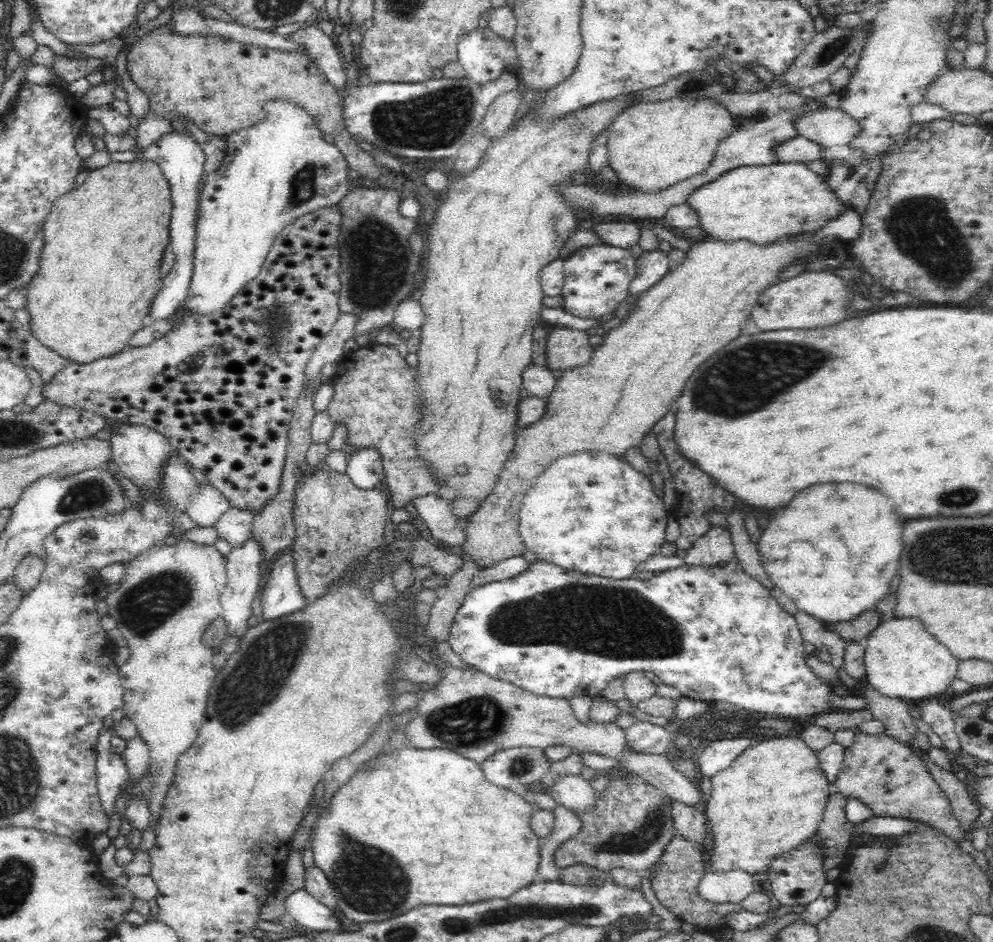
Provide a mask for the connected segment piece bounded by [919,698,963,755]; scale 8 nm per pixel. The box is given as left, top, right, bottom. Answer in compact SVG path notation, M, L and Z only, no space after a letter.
M933 698L926 704L919 705L920 717L943 742L943 748L957 755L963 751L960 739L955 731L952 712L947 705Z

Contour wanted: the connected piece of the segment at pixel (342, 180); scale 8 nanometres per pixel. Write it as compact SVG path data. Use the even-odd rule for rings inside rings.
M270 99L261 109L264 110L265 115L264 118L260 118L260 122L256 122L252 127L234 131L233 134L226 137L227 150L225 157L222 159L222 164L206 177L205 185L201 192L200 216L197 218L195 227L196 238L194 256L192 256L192 276L184 302L185 308L189 313L206 314L214 310L220 310L232 296L238 294L240 288L246 286L248 282L257 277L275 238L285 226L294 222L296 218L315 212L317 209L338 205L346 198L348 191L352 189L350 188L350 178L348 177L349 164L345 156L334 144L324 142L324 138L322 138L324 132L320 131L320 124L315 121L315 118L312 118L312 115L308 114L308 111L304 111L304 108L300 107L300 104L292 103L292 100L286 99Z

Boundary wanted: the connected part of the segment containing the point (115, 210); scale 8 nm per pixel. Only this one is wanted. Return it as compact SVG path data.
M143 157L129 163L110 161L108 165L102 168L91 170L90 175L81 186L61 194L52 206L50 215L45 219L43 226L44 246L39 267L35 277L27 284L27 295L25 296L27 298L25 308L30 316L30 331L40 340L42 345L67 358L71 363L78 364L119 354L125 347L129 346L132 334L143 328L143 320L150 310L152 298L156 296L156 292L160 290L163 283L162 275L159 272L164 256L163 250L168 248L171 242L170 222L174 206L171 185L163 175L159 164Z

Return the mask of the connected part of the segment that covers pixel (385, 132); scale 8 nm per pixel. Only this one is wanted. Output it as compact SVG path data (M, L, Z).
M306 26L289 34L306 50L333 86L344 106L342 130L362 138L376 148L408 158L448 158L454 156L476 132L480 131L486 111L502 94L515 90L520 81L517 72L502 74L494 82L480 86L466 78L440 78L418 84L374 83L358 86L346 78L346 65L334 47L330 35L316 26Z

